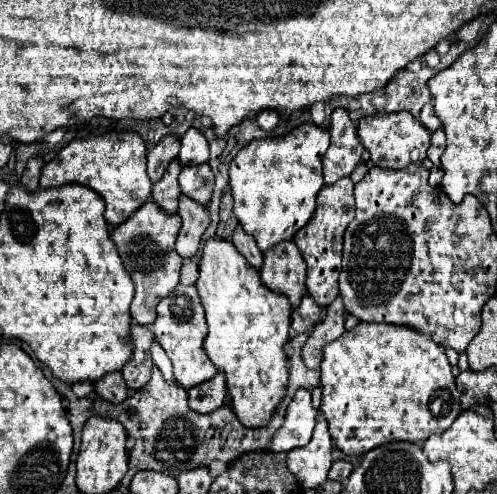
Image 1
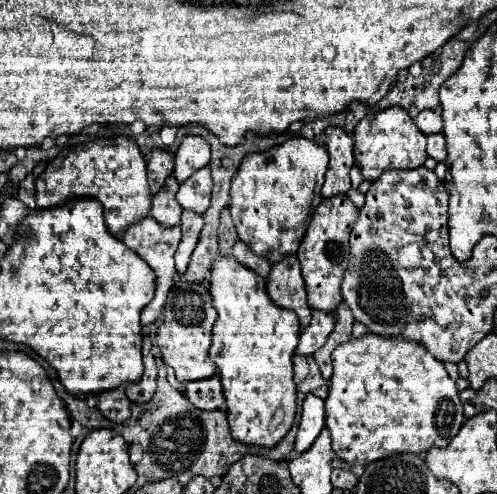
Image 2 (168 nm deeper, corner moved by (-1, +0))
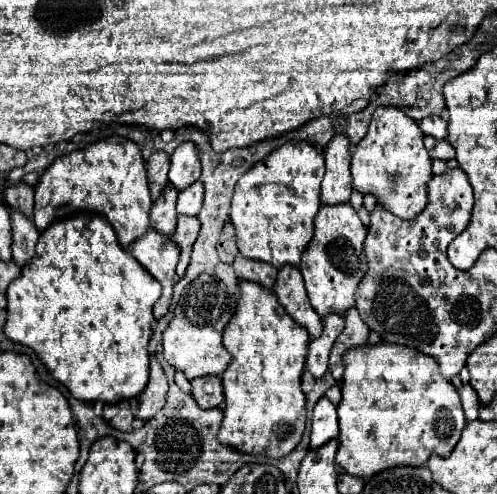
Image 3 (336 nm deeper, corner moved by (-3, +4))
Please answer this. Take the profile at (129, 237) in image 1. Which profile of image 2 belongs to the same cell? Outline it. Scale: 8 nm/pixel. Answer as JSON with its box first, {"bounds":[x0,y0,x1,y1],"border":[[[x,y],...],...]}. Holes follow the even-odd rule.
{"bounds":[120,216,182,326],"border":[[[146,216],[144,220],[138,220],[138,224],[134,224],[132,228],[126,228],[120,236],[120,240],[130,248],[134,250],[156,274],[156,288],[154,288],[154,298],[150,300],[150,304],[146,304],[146,308],[142,308],[142,326],[150,324],[150,322],[156,322],[162,314],[162,306],[168,298],[168,292],[174,284],[174,278],[178,276],[176,268],[174,268],[174,252],[178,248],[178,242],[182,238],[182,232],[180,232],[180,226],[162,226],[158,224],[154,218]]]}

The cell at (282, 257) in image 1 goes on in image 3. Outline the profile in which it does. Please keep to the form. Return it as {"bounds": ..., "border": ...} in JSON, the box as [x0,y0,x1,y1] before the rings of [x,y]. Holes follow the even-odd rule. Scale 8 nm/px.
{"bounds":[274,266,322,340],"border":[[[284,266],[278,272],[276,284],[274,284],[274,294],[278,302],[284,306],[284,310],[308,330],[310,338],[314,340],[322,332],[322,318],[316,314],[316,310],[310,306],[306,288],[302,282],[302,274],[294,266]]]}

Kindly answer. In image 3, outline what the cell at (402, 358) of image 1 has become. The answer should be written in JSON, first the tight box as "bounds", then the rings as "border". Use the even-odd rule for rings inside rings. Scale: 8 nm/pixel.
{"bounds":[336,342,464,478],"border":[[[388,342],[376,346],[364,346],[344,356],[344,378],[342,378],[342,402],[338,404],[340,422],[340,448],[336,462],[346,474],[358,478],[370,478],[376,472],[384,472],[396,466],[424,466],[434,454],[448,456],[460,440],[464,430],[464,412],[456,388],[440,376],[436,360],[424,356],[414,348],[404,348]]]}

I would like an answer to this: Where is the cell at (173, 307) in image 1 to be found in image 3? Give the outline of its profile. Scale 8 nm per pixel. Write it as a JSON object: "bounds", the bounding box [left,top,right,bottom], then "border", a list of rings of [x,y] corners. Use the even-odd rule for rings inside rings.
{"bounds":[164,274,238,380],"border":[[[202,274],[192,280],[174,310],[174,318],[164,332],[164,358],[176,370],[182,370],[188,380],[196,376],[218,376],[230,364],[230,352],[222,344],[222,332],[236,312],[238,300],[238,282],[232,276],[230,280],[220,280],[210,274]]]}

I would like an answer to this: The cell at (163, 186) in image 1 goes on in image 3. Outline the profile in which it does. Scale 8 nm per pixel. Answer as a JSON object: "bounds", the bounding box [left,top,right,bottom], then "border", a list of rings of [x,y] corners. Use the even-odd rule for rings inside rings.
{"bounds":[150,184,178,234],"border":[[[172,184],[166,186],[164,194],[152,204],[152,210],[150,210],[150,226],[156,228],[156,232],[160,234],[172,234],[176,230],[176,198],[178,198],[178,192]]]}

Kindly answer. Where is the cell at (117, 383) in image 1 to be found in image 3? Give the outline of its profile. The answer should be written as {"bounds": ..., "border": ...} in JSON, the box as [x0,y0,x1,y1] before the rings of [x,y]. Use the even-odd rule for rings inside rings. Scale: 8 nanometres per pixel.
{"bounds":[104,402,132,432],"border":[[[122,402],[122,404],[110,404],[110,406],[104,406],[104,420],[120,430],[120,432],[130,432],[132,430],[132,412],[130,412],[130,406],[128,402]]]}

